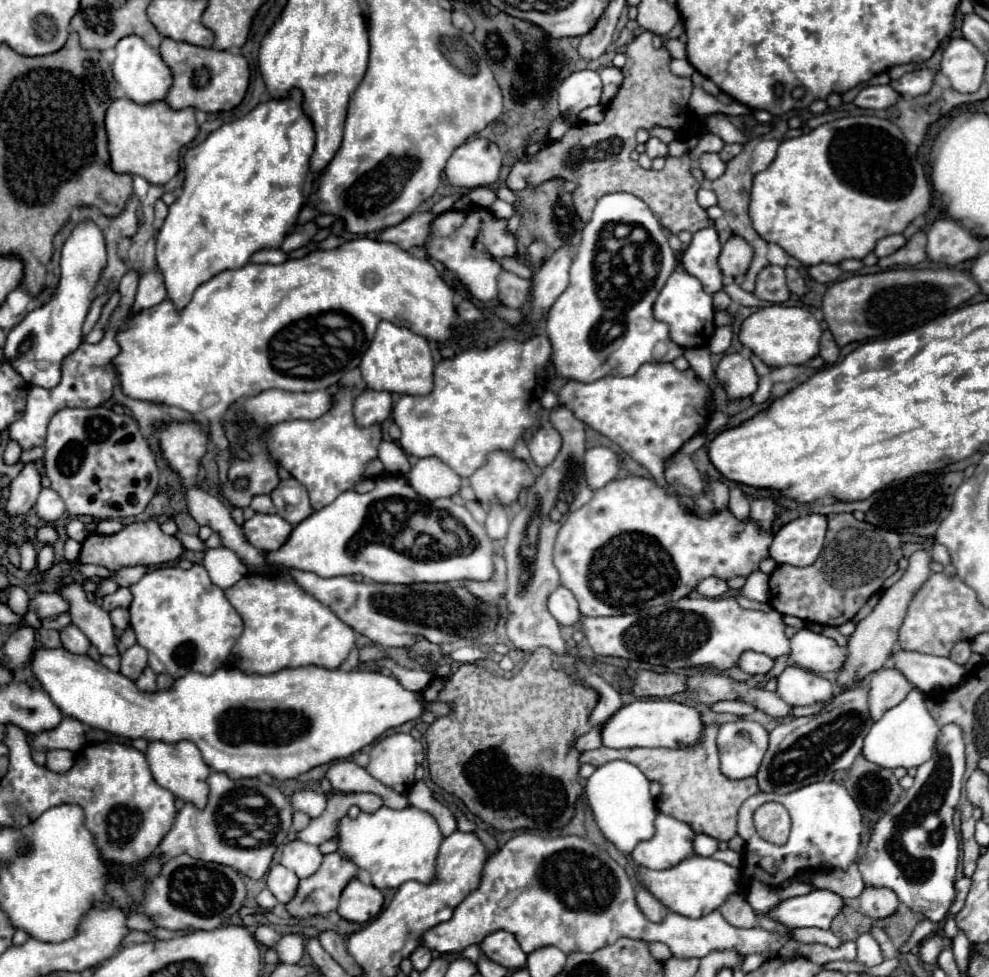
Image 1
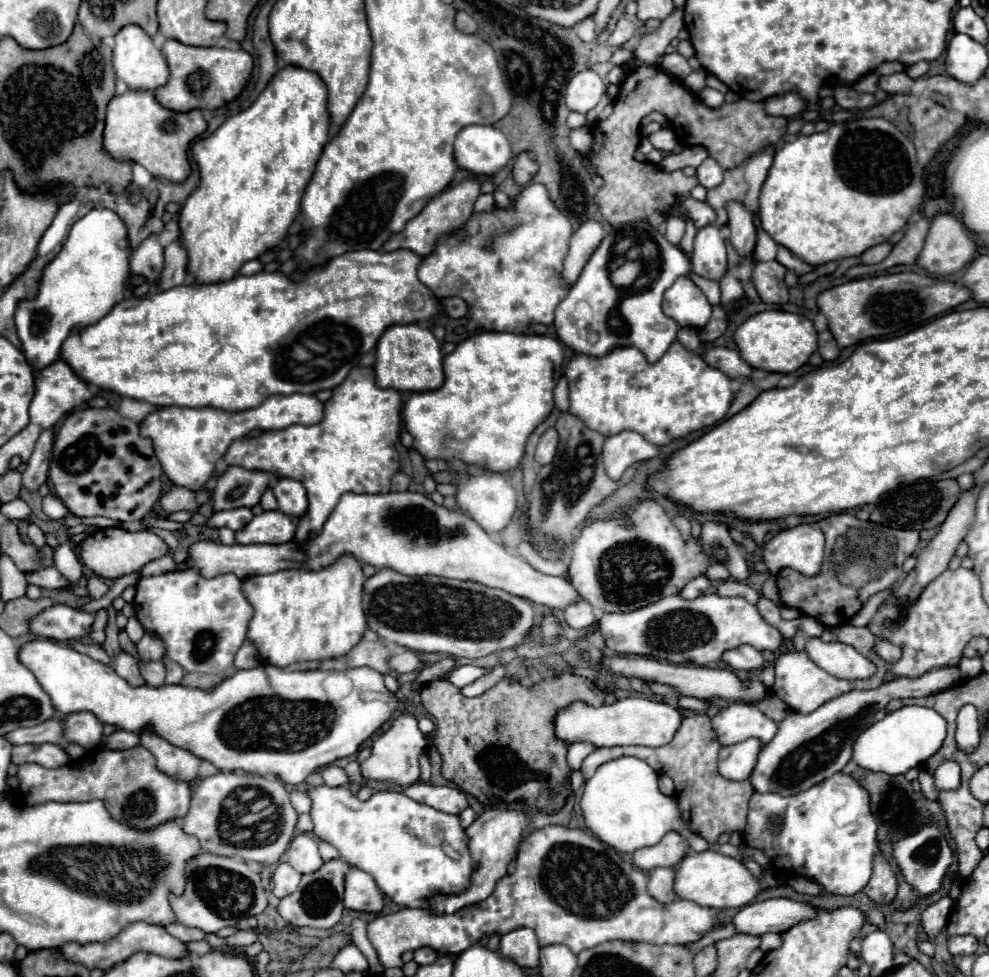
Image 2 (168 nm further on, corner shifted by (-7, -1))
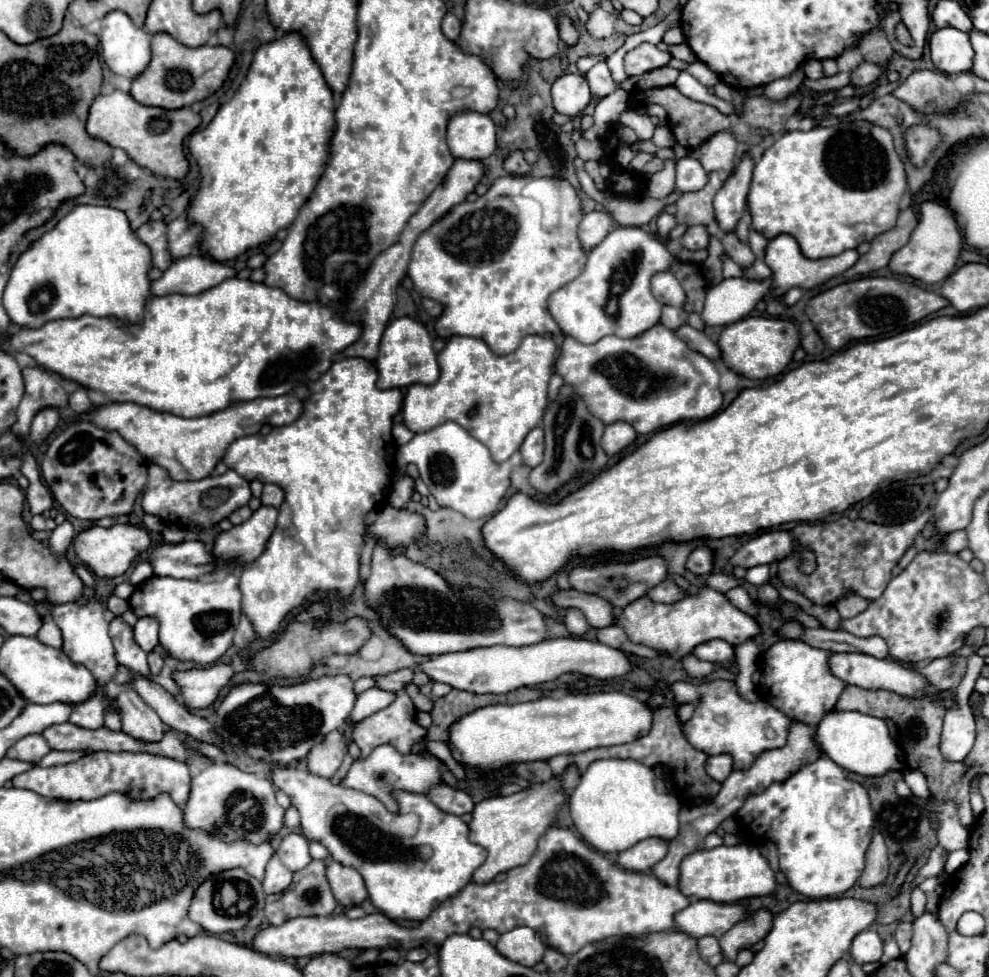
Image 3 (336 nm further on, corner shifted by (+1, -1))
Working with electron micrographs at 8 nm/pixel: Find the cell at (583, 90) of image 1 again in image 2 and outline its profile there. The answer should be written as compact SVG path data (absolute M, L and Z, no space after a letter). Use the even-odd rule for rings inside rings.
M592 70L578 72L568 82L566 96L564 96L566 98L566 106L570 110L588 112L600 102L604 92L606 92L606 84L602 82L602 78L596 72L592 72Z

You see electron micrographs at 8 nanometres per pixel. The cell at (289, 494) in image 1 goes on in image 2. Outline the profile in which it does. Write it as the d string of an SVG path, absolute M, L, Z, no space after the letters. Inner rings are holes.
M280 478L274 484L274 496L278 500L278 506L284 514L300 518L308 510L308 496L302 482L292 478Z

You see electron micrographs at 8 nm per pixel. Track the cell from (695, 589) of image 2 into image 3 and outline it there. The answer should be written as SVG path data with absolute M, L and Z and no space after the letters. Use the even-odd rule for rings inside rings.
M670 578L662 580L660 584L656 584L654 588L650 588L650 590L646 592L646 598L650 598L652 602L666 602L666 604L676 602L676 600L680 600L680 598L684 598L684 596L686 596L686 592L680 590L680 588L674 584L674 580L670 580Z

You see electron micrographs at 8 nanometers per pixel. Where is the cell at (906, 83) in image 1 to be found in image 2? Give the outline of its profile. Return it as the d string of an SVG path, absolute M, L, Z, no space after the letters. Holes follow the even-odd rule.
M906 72L892 74L892 76L882 76L880 82L878 82L878 86L886 94L910 94L912 84L914 84L914 78L910 78Z

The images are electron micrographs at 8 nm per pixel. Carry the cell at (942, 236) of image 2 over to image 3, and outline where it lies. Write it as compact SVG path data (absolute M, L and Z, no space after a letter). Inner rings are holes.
M924 202L920 206L920 222L916 230L912 232L908 244L892 254L888 270L894 274L912 276L914 280L920 280L924 284L936 284L954 272L960 250L962 250L962 234L958 230L952 210L936 202Z

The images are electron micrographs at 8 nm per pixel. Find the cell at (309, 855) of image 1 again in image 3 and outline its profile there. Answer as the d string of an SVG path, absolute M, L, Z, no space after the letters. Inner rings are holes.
M288 834L276 850L276 856L292 872L306 868L312 860L308 854L308 840L302 834Z

